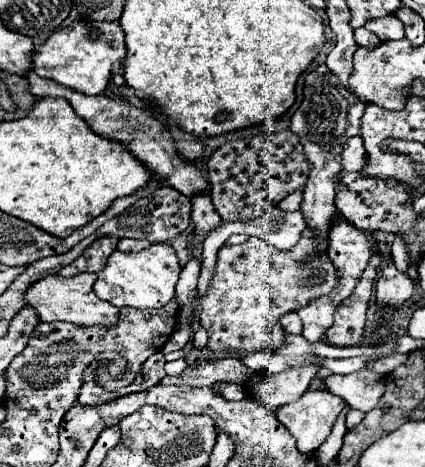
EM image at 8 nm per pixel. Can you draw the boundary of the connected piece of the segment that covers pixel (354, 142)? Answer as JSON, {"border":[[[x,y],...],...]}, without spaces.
{"border":[[[350,138],[346,148],[342,150],[342,168],[346,170],[362,170],[368,164],[368,152],[364,148],[362,138]]]}

